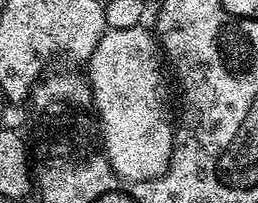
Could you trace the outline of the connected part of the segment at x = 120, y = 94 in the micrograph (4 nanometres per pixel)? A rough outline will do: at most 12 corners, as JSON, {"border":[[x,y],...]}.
{"border":[[106,30],[87,61],[103,155],[122,180],[173,161],[163,49]]}

